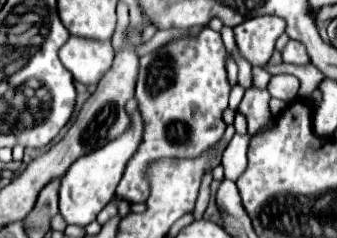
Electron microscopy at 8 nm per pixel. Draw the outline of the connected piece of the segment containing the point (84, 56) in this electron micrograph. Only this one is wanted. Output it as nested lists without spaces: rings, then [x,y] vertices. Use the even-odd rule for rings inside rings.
[[[70,35],[60,47],[60,61],[74,75],[76,81],[84,85],[94,85],[110,69],[114,61],[114,51],[110,41],[80,39]]]

